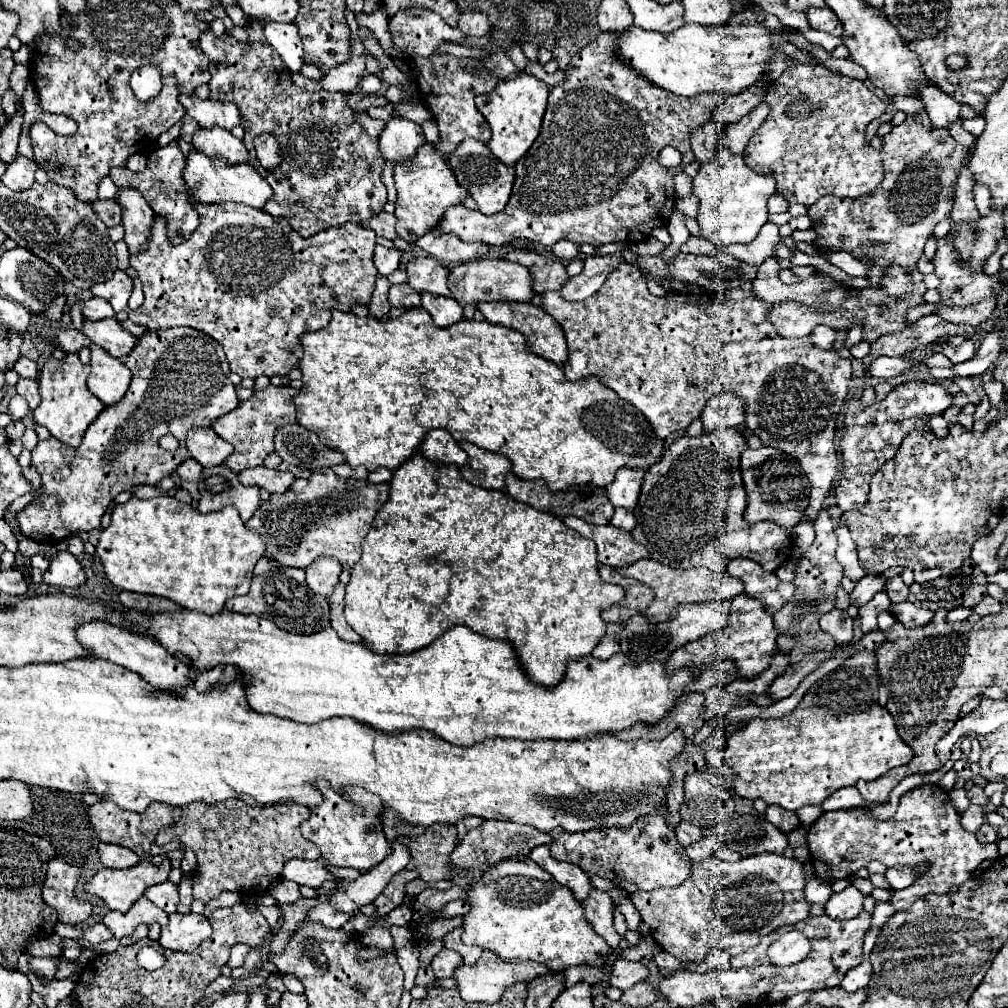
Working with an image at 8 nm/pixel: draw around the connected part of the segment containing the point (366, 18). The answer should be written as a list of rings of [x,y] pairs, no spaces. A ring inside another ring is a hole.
[[[375,9],[371,15],[357,13],[355,17],[357,17],[357,25],[359,25],[359,27],[367,27],[367,29],[379,39],[379,45],[385,49],[385,53],[391,53],[391,51],[393,51],[391,33],[389,33],[389,29],[385,27],[385,15],[383,15],[383,11]]]

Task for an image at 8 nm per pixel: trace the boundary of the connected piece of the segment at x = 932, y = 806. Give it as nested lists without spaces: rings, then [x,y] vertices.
[[[923,785],[903,793],[897,813],[887,821],[867,819],[859,807],[825,811],[809,829],[809,853],[817,877],[823,881],[851,877],[859,869],[867,867],[869,861],[881,861],[891,867],[913,865],[913,869],[921,863],[929,863],[929,869],[917,875],[911,887],[893,893],[891,905],[895,911],[911,907],[925,893],[949,893],[951,887],[969,879],[977,865],[999,857],[995,843],[981,845],[973,833],[961,827],[947,791],[939,785]]]

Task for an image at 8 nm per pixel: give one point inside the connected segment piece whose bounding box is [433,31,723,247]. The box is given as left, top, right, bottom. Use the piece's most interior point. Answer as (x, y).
(592, 176)

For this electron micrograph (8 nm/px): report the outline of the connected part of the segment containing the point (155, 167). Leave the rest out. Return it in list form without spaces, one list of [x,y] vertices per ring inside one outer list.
[[[171,141],[169,145],[157,149],[157,151],[153,151],[149,155],[145,171],[133,173],[133,171],[129,171],[125,167],[113,167],[111,173],[109,173],[109,177],[115,181],[117,187],[135,187],[135,189],[139,189],[143,193],[143,197],[147,199],[147,203],[151,205],[151,209],[155,211],[155,215],[167,217],[169,239],[175,245],[187,241],[191,237],[191,233],[197,229],[197,225],[199,225],[199,215],[189,205],[189,199],[187,199],[187,183],[183,179],[185,163],[187,163],[187,157],[181,153],[179,143]]]

